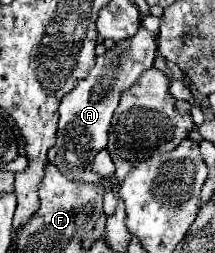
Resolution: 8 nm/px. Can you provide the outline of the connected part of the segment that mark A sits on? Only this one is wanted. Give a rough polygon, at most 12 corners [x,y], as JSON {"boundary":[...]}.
{"boundary":[[146,28],[96,56],[60,102],[50,164],[70,180],[98,182],[120,94],[153,67]]}

